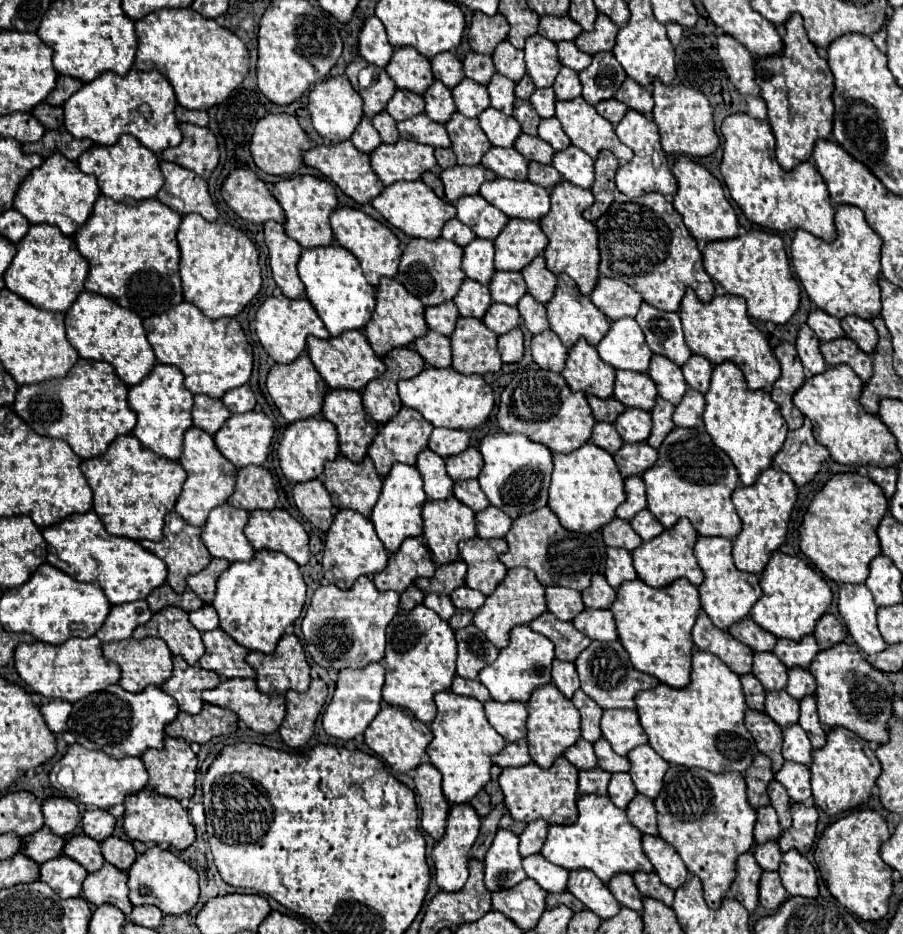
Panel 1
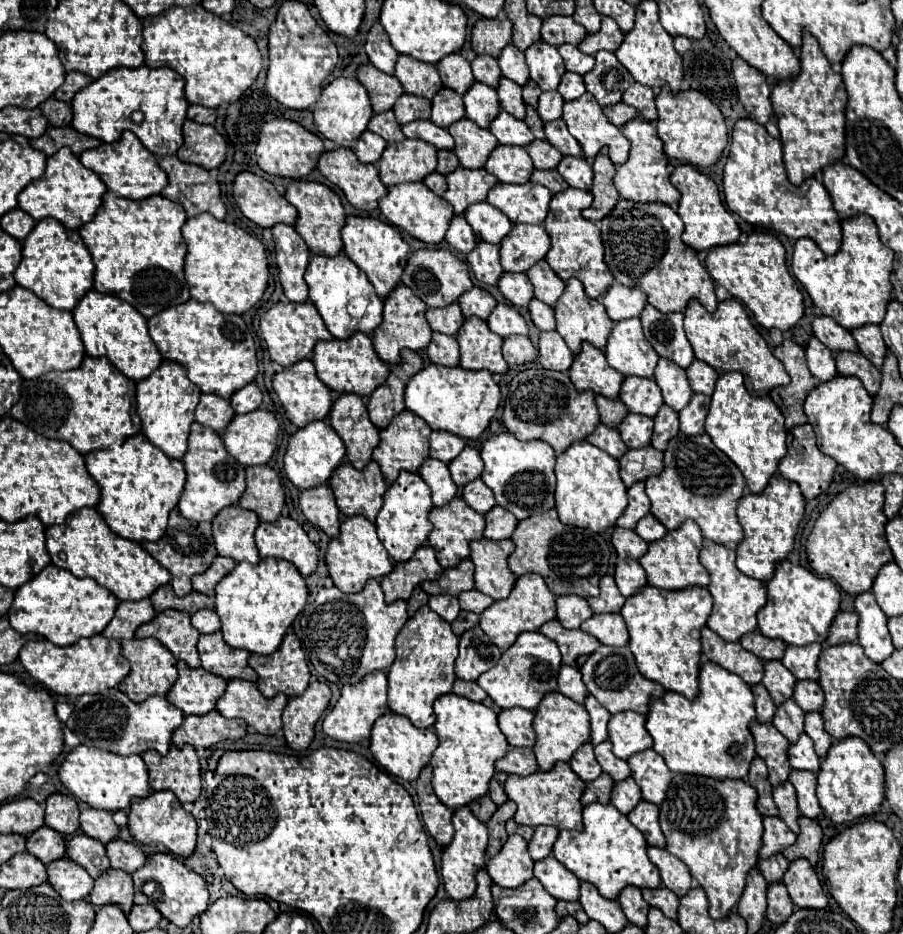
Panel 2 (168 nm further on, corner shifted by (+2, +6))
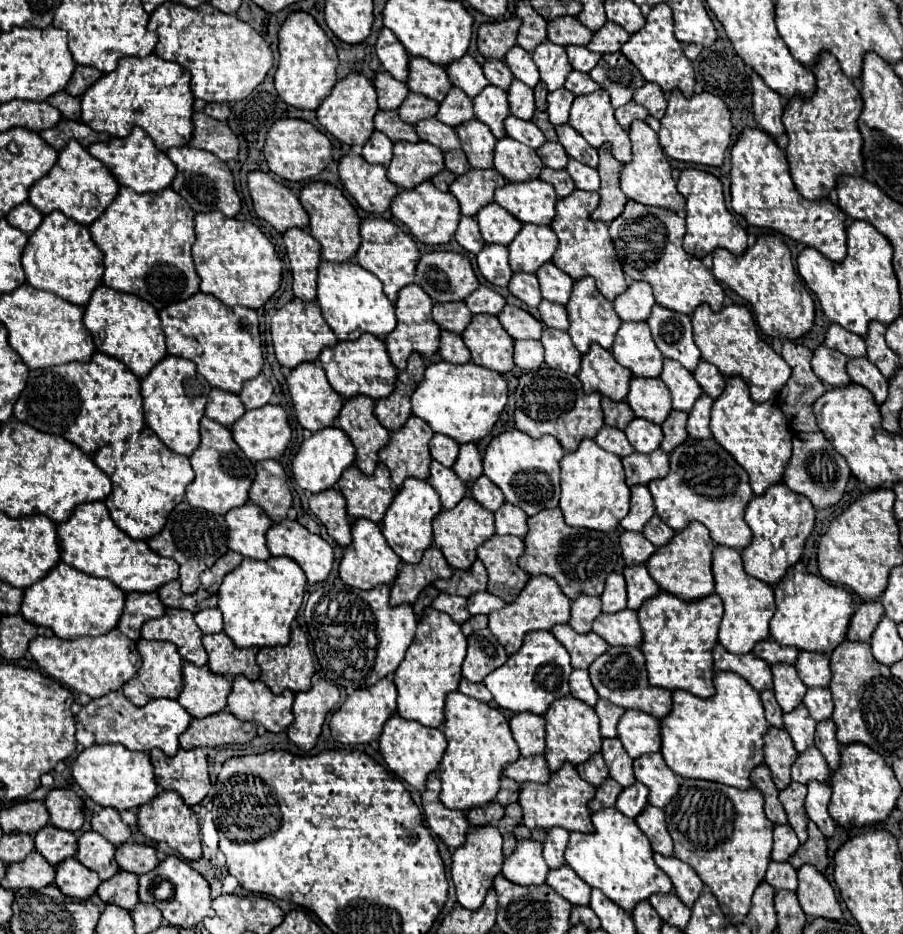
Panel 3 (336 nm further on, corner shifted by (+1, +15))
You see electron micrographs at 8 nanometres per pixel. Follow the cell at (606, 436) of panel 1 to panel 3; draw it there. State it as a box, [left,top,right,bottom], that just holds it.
[594,425,634,457]

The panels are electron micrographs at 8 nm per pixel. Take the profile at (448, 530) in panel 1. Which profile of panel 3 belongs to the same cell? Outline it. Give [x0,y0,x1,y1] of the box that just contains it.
[434,497,496,571]

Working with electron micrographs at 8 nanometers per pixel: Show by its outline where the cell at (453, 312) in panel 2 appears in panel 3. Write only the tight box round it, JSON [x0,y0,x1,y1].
[434,301,472,333]

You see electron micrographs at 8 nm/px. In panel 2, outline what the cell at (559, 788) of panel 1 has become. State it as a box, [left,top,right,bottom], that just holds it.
[505,762,585,830]

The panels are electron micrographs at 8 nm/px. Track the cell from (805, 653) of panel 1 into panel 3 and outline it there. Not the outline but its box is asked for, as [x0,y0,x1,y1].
[796,651,832,687]

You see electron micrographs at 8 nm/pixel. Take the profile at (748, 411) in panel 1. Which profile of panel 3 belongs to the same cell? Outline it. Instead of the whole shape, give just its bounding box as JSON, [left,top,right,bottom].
[710,377,792,495]

